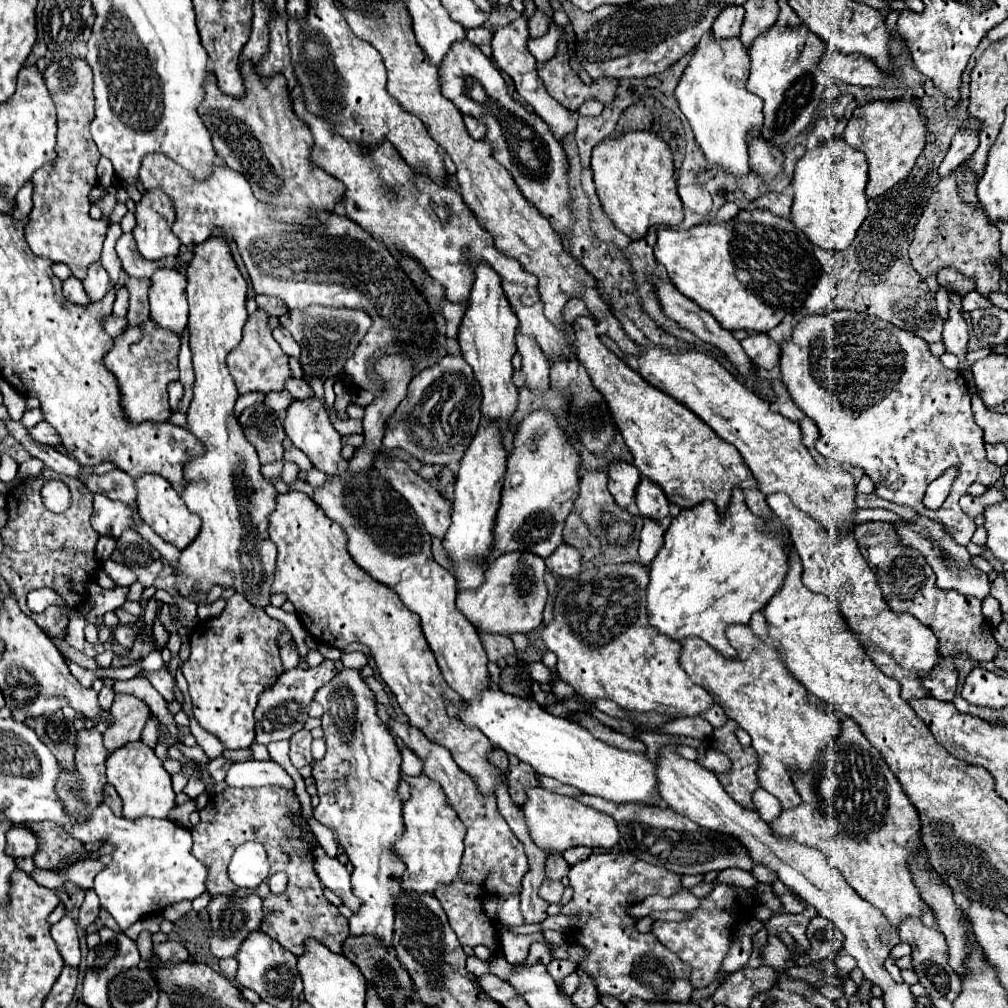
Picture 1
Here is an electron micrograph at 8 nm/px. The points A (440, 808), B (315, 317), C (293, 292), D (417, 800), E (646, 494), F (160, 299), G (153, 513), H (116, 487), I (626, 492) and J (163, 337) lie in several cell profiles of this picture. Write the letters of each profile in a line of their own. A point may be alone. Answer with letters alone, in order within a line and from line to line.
A D
B
C
E
F
G
H
I
J

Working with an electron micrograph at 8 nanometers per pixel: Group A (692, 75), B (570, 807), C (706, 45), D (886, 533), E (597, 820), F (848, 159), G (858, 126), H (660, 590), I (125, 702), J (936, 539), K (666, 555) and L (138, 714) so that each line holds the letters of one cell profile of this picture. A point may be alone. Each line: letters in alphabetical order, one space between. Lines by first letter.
A C
B E
D
F
G
H K
I L
J

